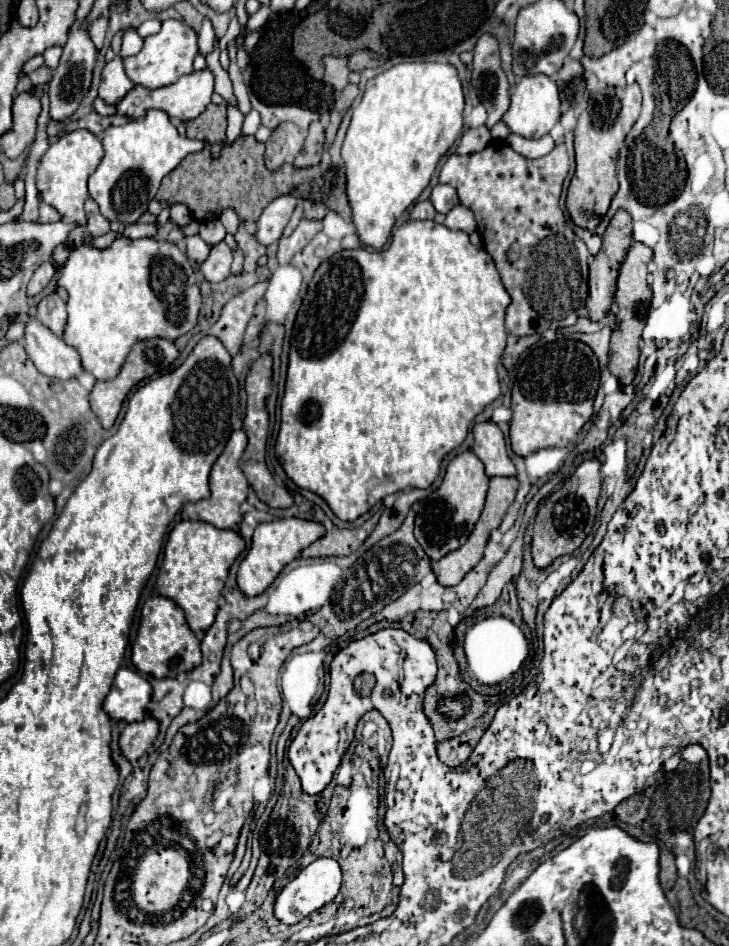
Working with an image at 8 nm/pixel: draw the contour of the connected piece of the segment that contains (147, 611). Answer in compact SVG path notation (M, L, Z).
M153 596L143 604L141 622L131 654L133 664L153 678L177 678L201 664L201 648L193 630L187 626L183 610L169 598Z

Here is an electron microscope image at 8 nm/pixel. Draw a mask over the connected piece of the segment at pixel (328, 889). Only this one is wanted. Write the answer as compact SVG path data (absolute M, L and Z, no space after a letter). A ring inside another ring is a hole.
M317 858L309 866L305 866L277 896L275 902L275 918L283 924L297 924L311 912L323 908L327 902L331 902L341 886L341 868L337 860L333 858Z

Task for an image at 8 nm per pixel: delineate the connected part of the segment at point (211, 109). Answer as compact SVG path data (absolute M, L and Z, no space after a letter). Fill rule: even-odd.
M209 104L201 116L187 122L187 138L199 138L207 140L211 146L215 140L225 140L225 128L227 128L227 108Z

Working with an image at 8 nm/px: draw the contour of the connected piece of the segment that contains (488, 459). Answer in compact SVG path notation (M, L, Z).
M493 422L473 426L473 452L485 464L485 474L493 476L515 476L515 466L507 456L503 432Z

